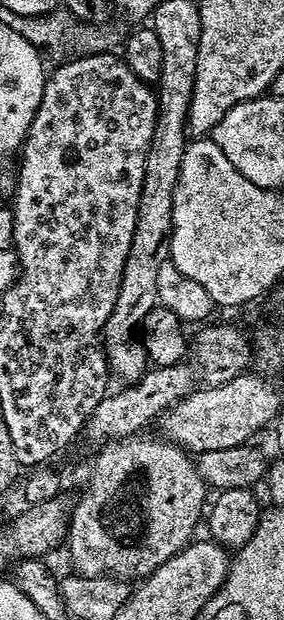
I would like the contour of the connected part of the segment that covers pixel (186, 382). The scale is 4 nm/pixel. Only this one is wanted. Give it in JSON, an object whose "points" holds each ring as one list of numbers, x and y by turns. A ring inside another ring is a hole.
{"points":[[184,364,159,365,150,368,138,381,121,387,118,393,110,392,97,406,93,414,85,420,83,437,86,437,94,447,109,444,119,437,130,437,136,434,149,420,156,418,162,411,170,409,176,401,183,400,193,392,195,382,194,374,184,369]]}

